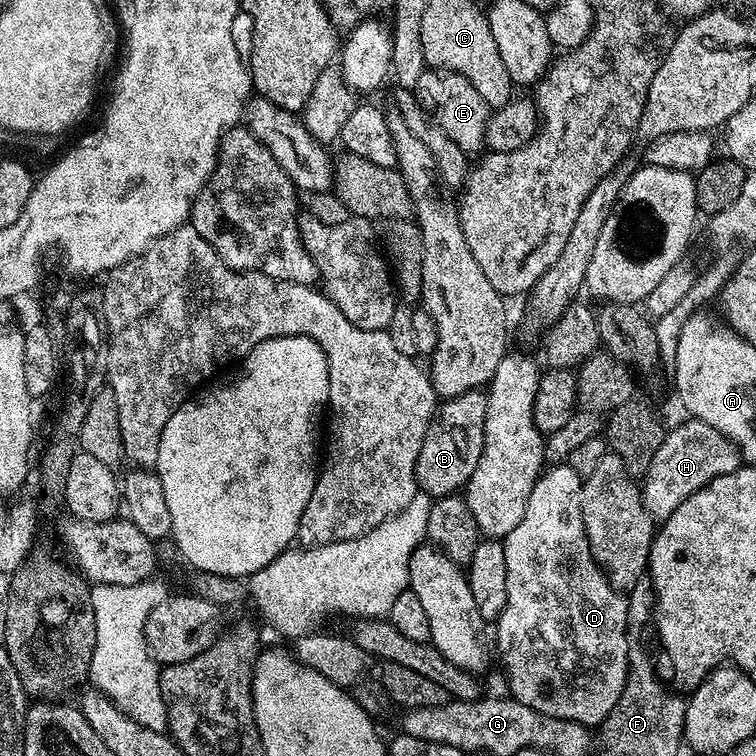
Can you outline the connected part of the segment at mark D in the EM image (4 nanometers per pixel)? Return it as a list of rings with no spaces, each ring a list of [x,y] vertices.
[[[567,462],[557,463],[555,466],[549,467],[547,470],[540,473],[536,480],[534,490],[530,490],[530,502],[526,502],[526,514],[522,514],[522,522],[518,522],[518,526],[514,526],[514,530],[510,530],[508,536],[503,537],[502,543],[506,550],[506,610],[502,610],[499,620],[495,621],[494,628],[496,628],[496,648],[500,651],[500,660],[504,663],[504,672],[508,675],[508,688],[511,699],[522,702],[526,706],[530,706],[530,710],[542,710],[542,714],[550,714],[554,718],[566,718],[573,720],[579,724],[587,724],[589,726],[599,726],[603,724],[604,719],[609,716],[616,708],[618,698],[622,698],[622,690],[626,686],[626,674],[628,673],[628,623],[626,622],[626,610],[628,609],[628,602],[625,593],[621,592],[619,588],[613,586],[608,581],[608,576],[604,573],[600,563],[592,556],[590,550],[590,542],[586,538],[586,526],[582,522],[582,502],[580,501],[580,489],[582,487],[582,478],[578,475]]]

